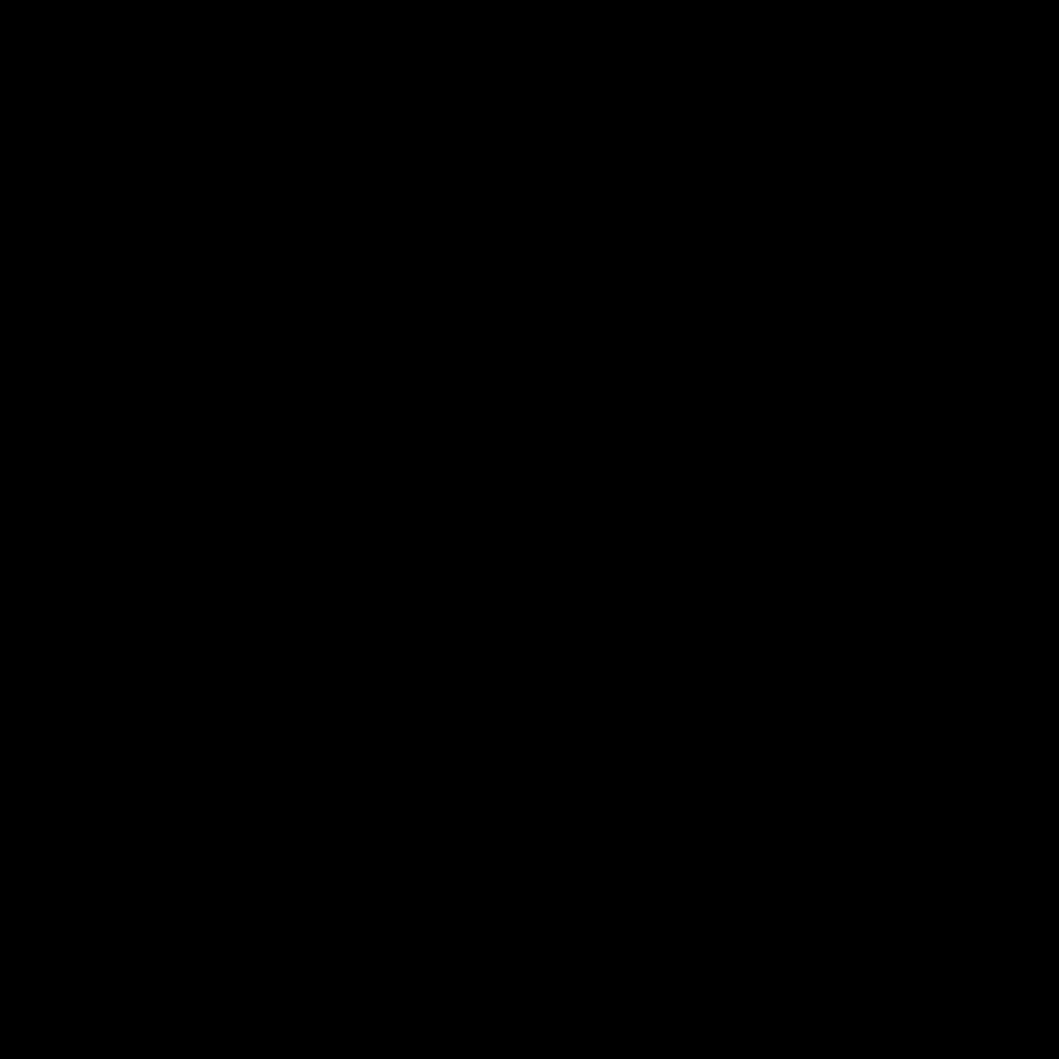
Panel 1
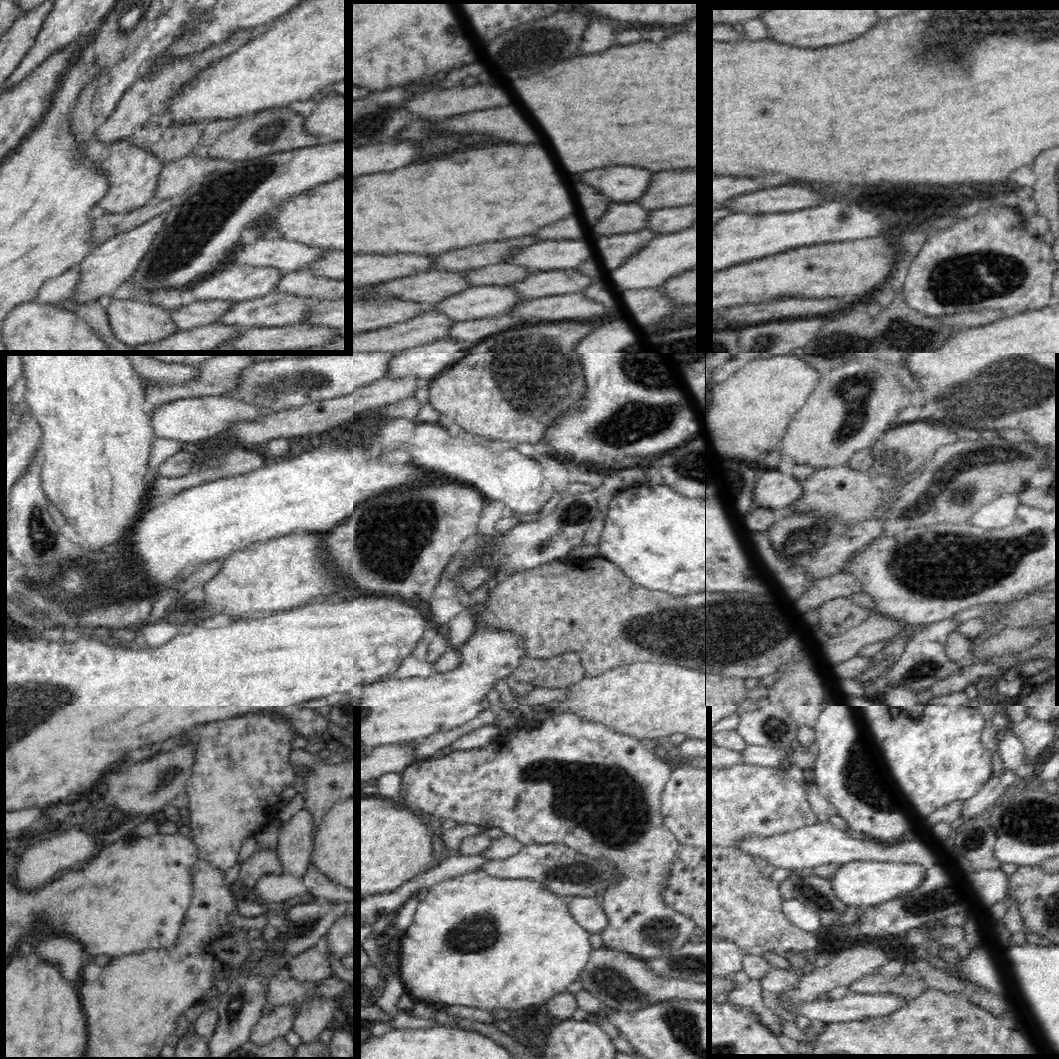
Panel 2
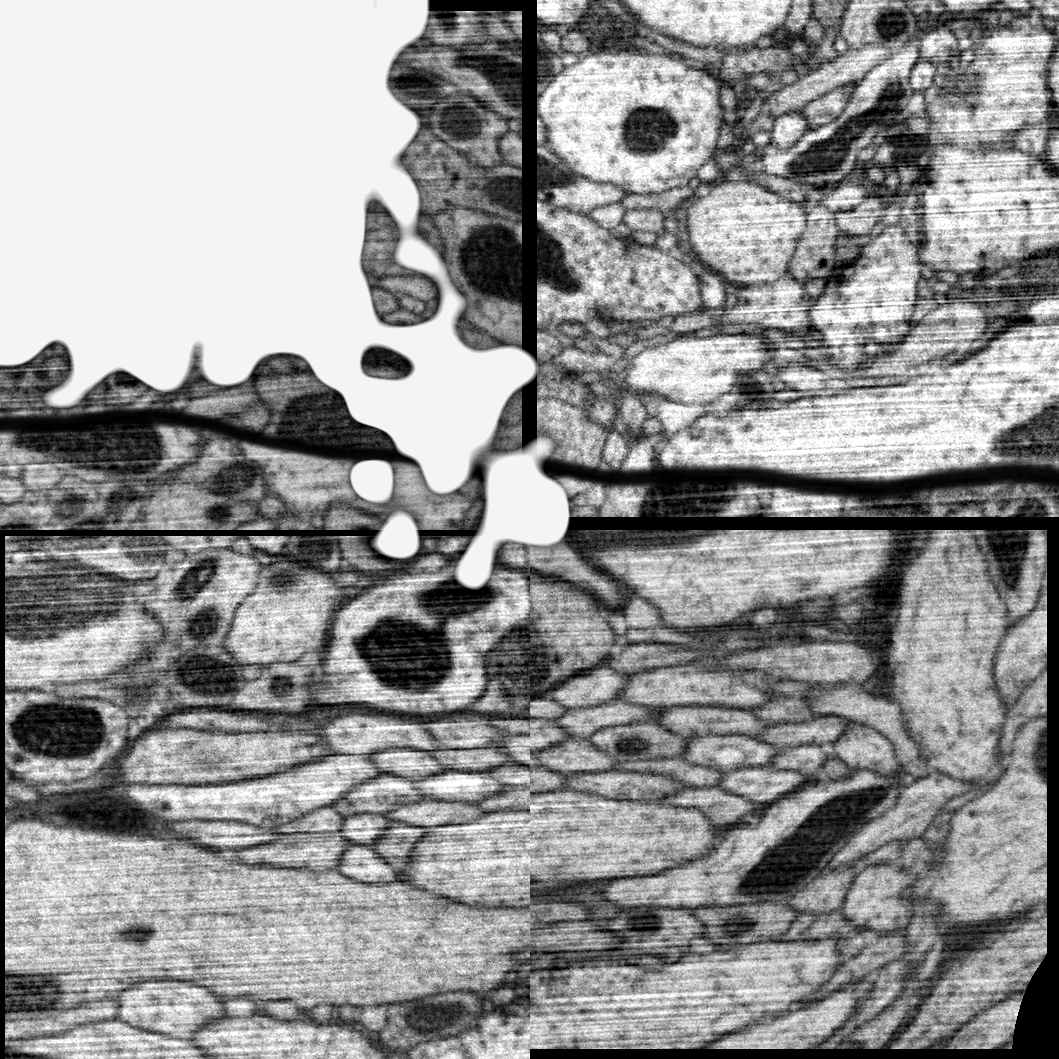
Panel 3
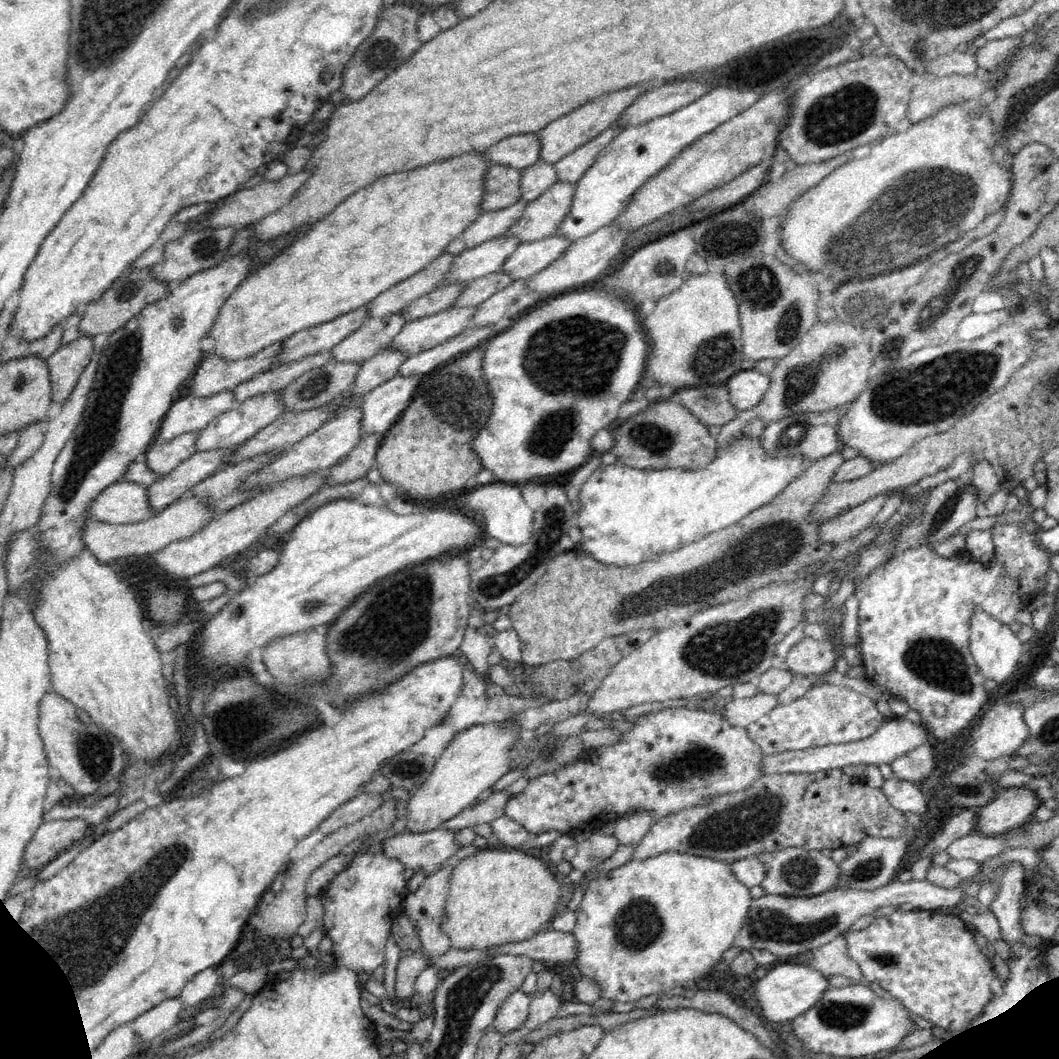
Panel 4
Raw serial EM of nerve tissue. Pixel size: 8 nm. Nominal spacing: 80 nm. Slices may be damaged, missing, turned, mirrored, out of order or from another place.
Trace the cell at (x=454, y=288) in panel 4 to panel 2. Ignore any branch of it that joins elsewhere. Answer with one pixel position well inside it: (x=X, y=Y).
(x=506, y=273)

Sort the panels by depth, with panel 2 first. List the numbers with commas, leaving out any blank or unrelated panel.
2, 3, 4

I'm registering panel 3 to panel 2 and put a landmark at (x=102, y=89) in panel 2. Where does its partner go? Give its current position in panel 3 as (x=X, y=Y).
(x=883, y=999)

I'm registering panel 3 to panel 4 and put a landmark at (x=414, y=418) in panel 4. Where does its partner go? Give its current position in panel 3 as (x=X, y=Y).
(x=561, y=661)

